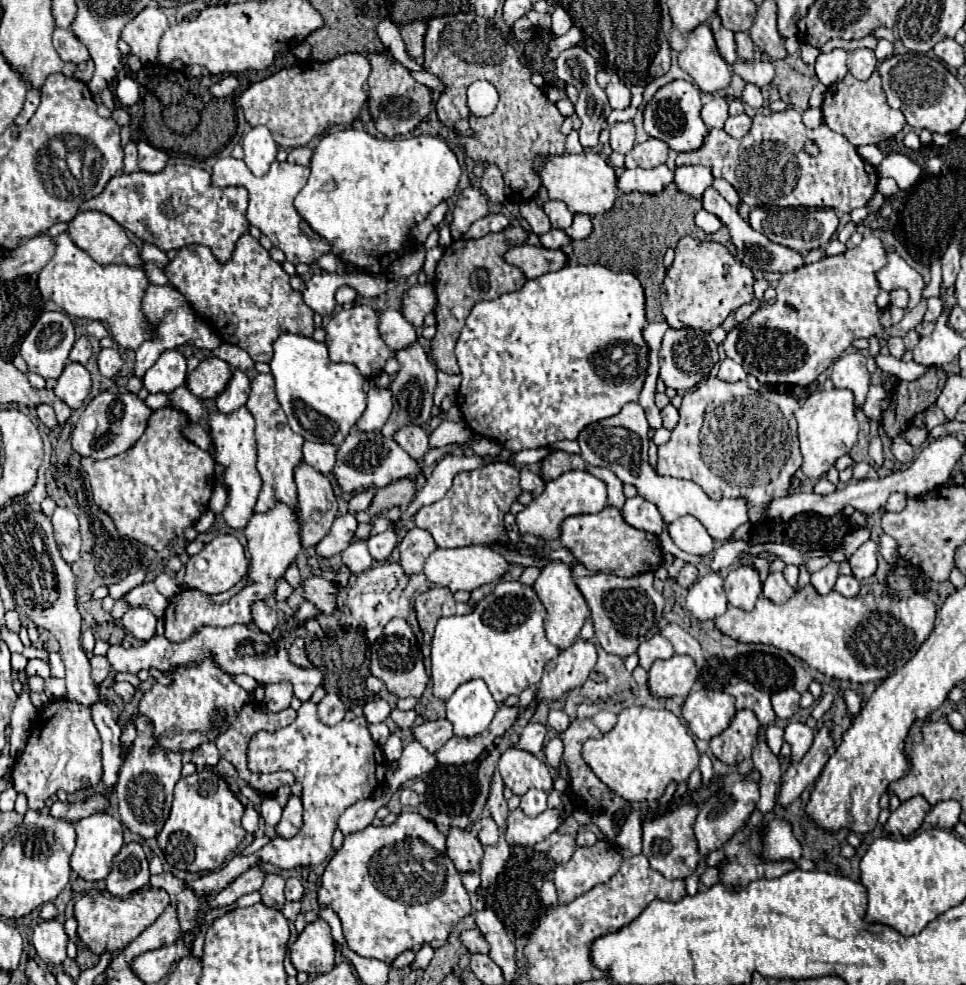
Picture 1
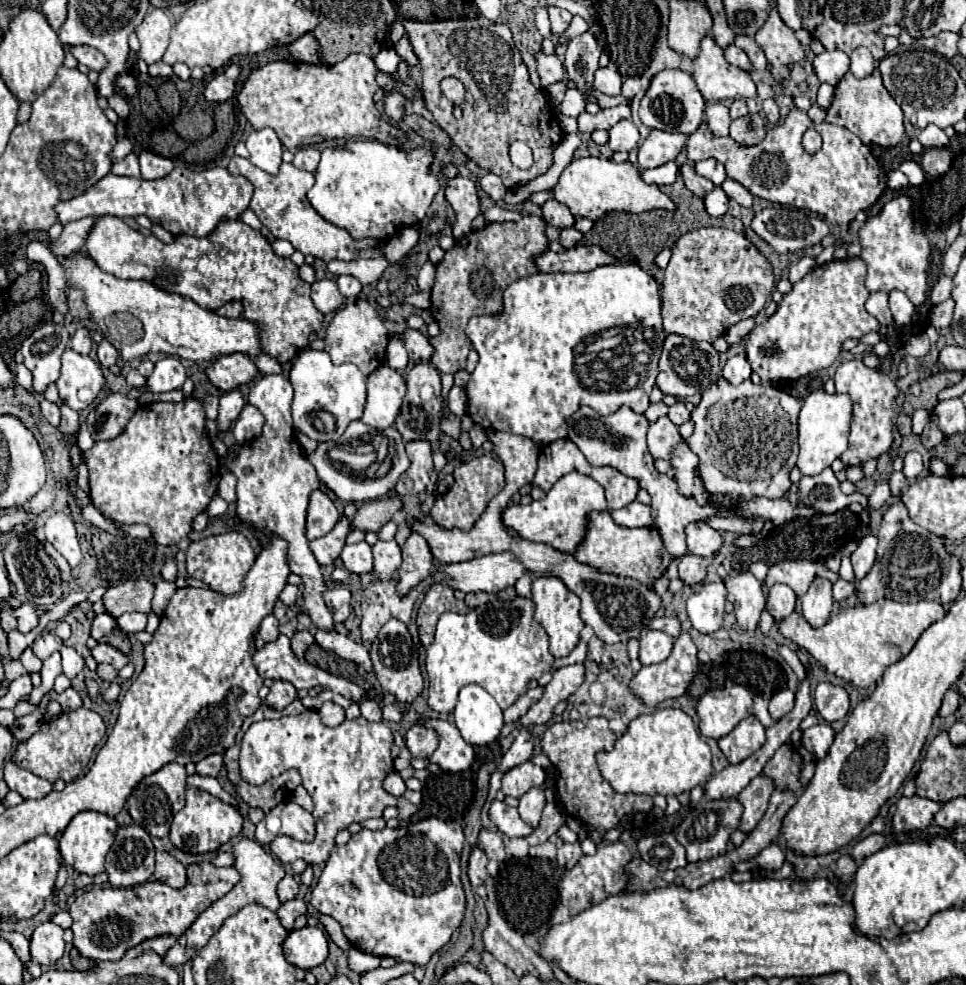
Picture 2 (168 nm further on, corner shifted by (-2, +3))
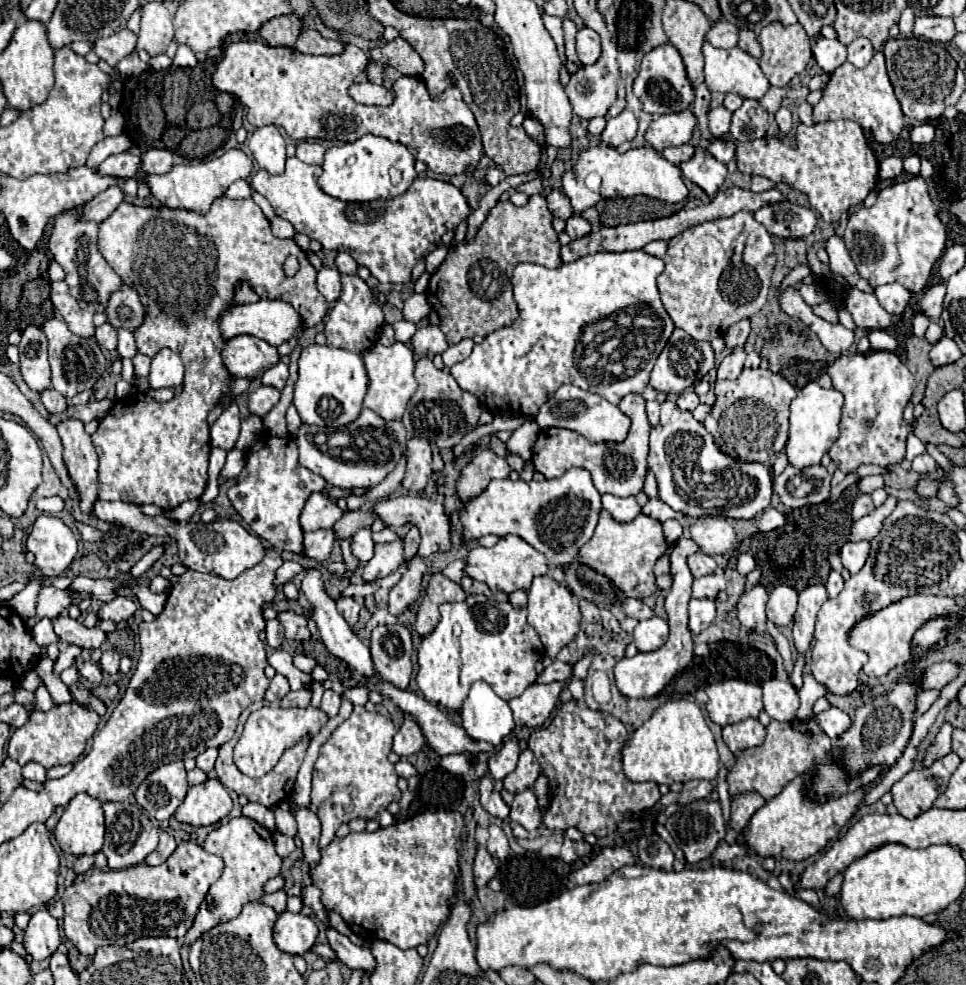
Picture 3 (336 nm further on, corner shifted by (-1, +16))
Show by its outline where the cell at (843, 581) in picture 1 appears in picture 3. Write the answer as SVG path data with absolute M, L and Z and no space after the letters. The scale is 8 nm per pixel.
M830 572L830 576L828 576L828 580L826 580L824 586L826 586L826 590L828 590L828 596L834 598L834 596L838 596L840 590L844 588L844 580L842 580L842 576L840 576L838 572Z

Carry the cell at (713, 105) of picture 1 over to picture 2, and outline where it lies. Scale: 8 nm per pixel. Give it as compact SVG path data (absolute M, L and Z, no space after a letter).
M709 101L707 103L707 125L713 131L713 135L729 135L729 107L721 101Z

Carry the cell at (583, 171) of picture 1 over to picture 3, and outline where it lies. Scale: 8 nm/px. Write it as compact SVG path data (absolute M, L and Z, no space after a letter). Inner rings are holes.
M598 144L580 152L578 162L562 178L562 192L570 198L576 214L582 214L590 206L596 206L596 202L602 198L626 198L636 194L652 196L664 202L682 202L688 198L688 188L684 184L680 168L662 158L652 146L618 154L612 146ZM590 176L596 176L596 188L590 186Z

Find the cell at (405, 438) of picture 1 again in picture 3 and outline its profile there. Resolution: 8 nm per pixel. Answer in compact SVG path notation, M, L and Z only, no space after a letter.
M412 438L408 440L408 470L402 480L404 490L416 494L422 492L432 476L432 454L430 454L430 444L428 440Z

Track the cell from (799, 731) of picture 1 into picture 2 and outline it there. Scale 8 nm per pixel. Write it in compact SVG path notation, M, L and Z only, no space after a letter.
M821 723L815 727L809 727L805 731L801 731L801 747L807 749L809 753L813 753L817 759L823 759L827 755L827 749L833 743L835 731L831 729L829 723Z

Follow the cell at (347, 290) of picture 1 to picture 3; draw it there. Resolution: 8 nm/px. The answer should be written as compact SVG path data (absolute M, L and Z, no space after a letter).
M338 252L338 256L336 256L336 266L338 266L338 270L340 270L342 274L356 274L356 270L358 270L356 260L354 260L348 252Z

